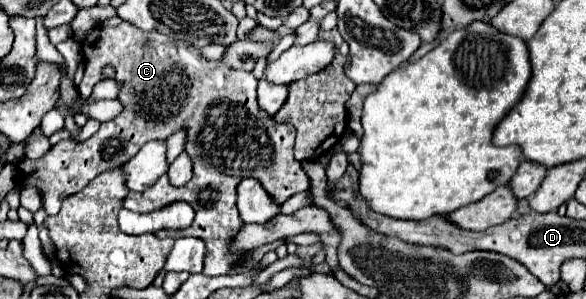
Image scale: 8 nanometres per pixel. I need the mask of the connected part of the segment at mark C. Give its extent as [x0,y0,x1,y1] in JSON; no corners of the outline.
[17,23,309,277]

